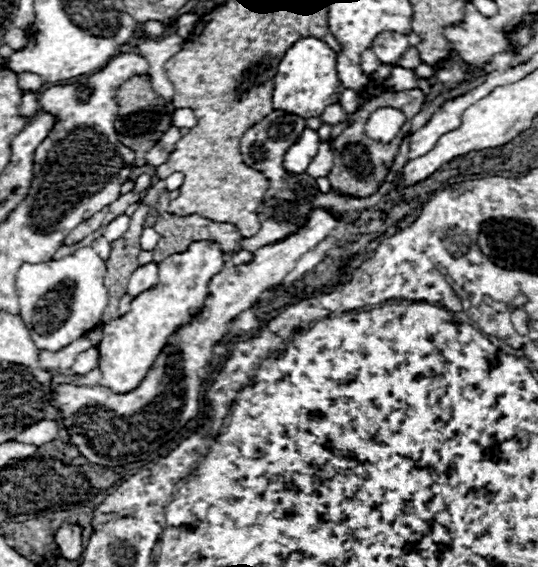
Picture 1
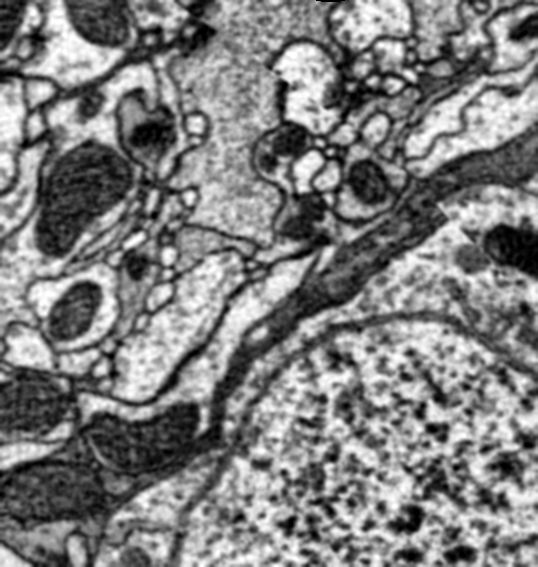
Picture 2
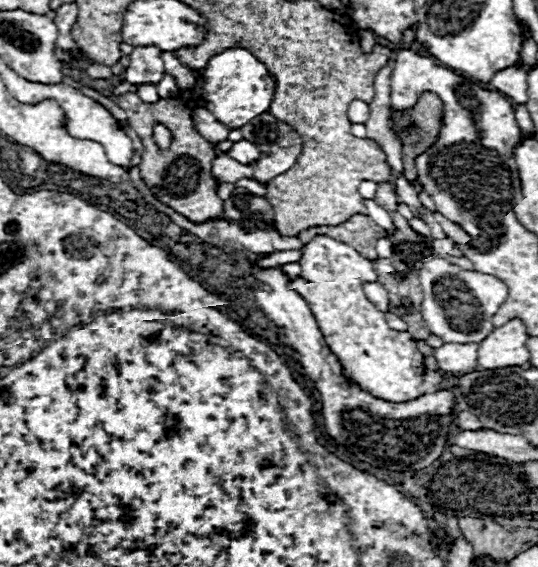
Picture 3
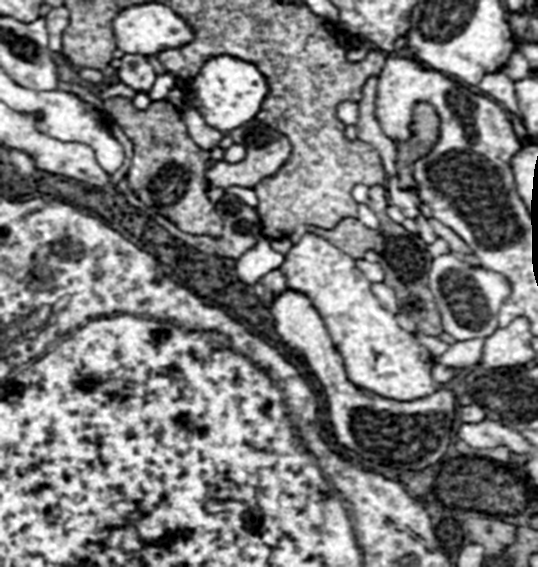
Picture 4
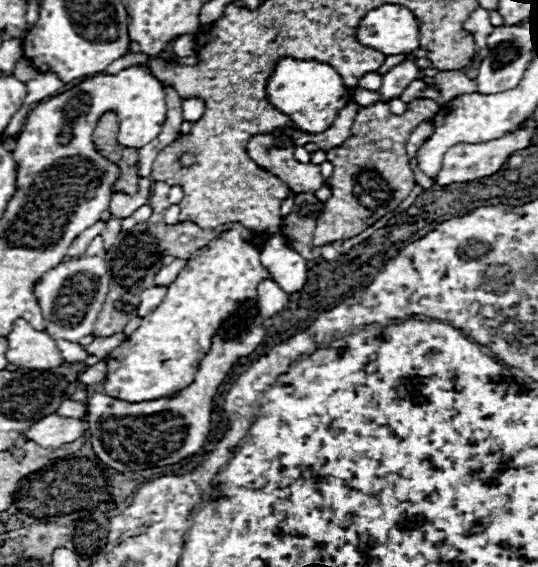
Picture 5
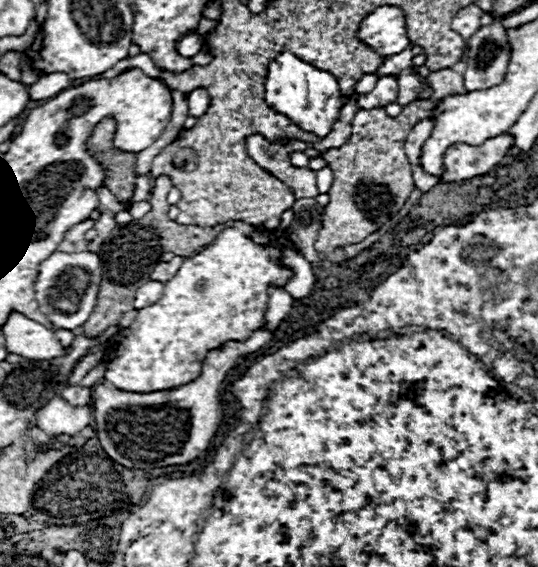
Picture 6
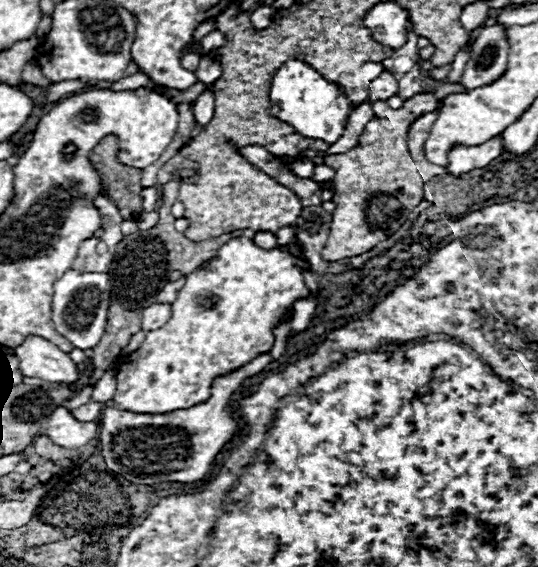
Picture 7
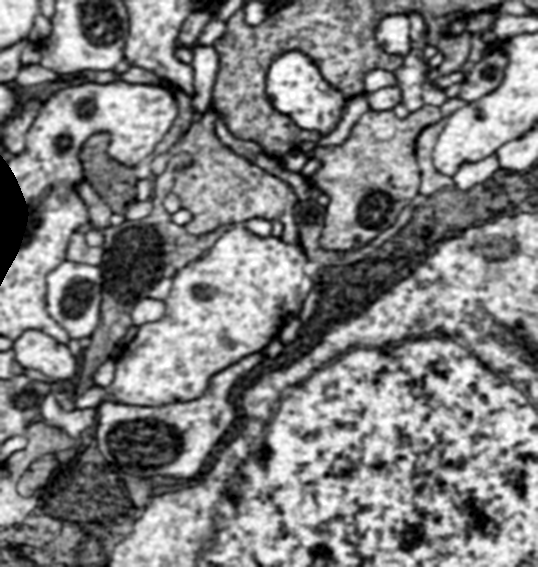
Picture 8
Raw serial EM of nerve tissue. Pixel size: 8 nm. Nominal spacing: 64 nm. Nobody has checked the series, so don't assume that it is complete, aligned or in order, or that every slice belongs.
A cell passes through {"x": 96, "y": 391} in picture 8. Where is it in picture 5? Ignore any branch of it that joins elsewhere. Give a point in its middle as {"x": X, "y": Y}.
{"x": 69, "y": 409}

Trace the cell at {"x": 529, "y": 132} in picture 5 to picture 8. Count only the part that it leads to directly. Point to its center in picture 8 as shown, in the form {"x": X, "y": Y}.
{"x": 469, "y": 174}

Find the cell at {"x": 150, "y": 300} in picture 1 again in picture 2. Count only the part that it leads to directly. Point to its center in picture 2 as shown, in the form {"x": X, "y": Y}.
{"x": 146, "y": 362}

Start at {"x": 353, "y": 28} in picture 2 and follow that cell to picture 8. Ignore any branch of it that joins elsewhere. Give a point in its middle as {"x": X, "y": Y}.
{"x": 392, "y": 34}

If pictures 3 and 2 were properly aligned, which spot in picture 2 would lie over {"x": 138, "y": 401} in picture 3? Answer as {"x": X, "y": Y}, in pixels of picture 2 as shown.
{"x": 398, "y": 406}

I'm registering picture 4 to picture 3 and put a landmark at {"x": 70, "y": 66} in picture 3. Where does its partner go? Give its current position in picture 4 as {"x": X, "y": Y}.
{"x": 61, "y": 69}

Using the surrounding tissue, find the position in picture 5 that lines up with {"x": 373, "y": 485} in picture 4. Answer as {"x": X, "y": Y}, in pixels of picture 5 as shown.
{"x": 164, "y": 485}

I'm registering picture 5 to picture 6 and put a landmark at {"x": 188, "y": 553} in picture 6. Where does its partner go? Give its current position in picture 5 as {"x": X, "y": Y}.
{"x": 182, "y": 554}

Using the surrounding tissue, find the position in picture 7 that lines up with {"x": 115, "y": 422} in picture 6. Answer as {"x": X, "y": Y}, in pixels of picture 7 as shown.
{"x": 118, "y": 439}

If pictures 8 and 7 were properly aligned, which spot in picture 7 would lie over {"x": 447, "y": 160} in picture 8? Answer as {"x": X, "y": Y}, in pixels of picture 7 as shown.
{"x": 441, "y": 151}

